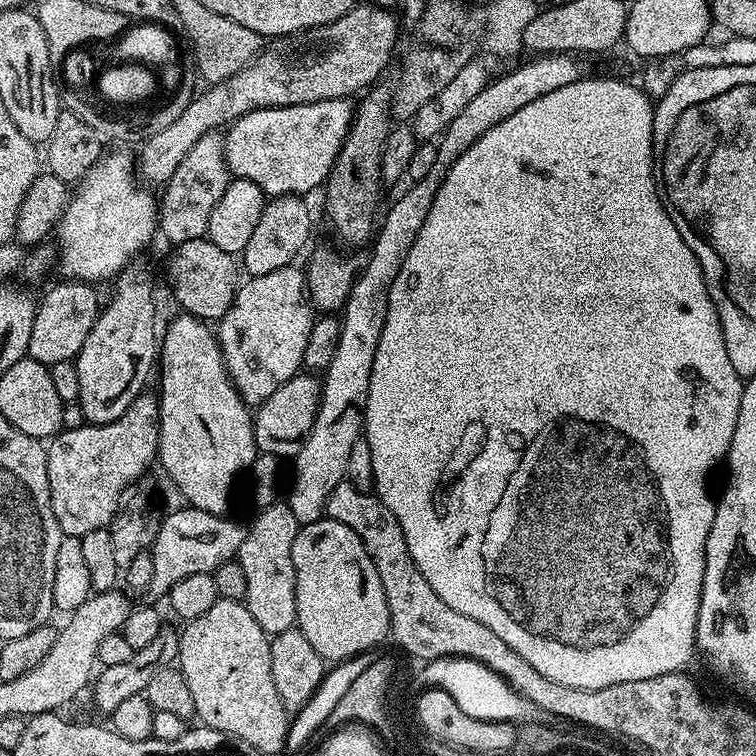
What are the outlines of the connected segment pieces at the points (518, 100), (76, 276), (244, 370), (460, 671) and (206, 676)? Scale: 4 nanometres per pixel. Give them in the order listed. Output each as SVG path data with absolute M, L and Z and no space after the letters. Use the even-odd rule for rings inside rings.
M547 53L530 58L526 64L502 75L500 78L491 79L490 83L478 92L478 95L468 103L456 120L448 125L438 140L437 165L422 181L409 183L409 188L393 202L387 205L382 219L374 233L370 249L372 253L368 261L362 264L355 282L348 295L347 302L342 309L342 323L340 325L340 338L338 350L334 350L334 359L330 366L322 373L322 387L320 390L320 405L314 418L314 426L310 426L308 435L304 437L300 451L294 457L296 465L292 468L292 489L286 496L290 510L294 510L294 518L298 518L301 526L310 522L325 519L328 499L334 490L345 479L348 471L350 449L354 442L361 439L364 430L364 407L370 390L370 370L374 370L374 354L378 354L378 338L382 338L382 326L386 326L386 310L390 302L390 286L394 286L394 278L398 278L398 270L402 270L402 262L406 262L406 254L410 254L410 246L414 246L414 238L418 238L418 230L422 230L422 222L426 222L426 214L430 214L430 206L434 206L434 198L442 186L448 173L448 167L465 153L482 136L499 122L504 122L512 114L516 114L522 107L528 106L537 98L558 90L561 86L568 86L571 82L581 79L582 72L577 60L569 53Z
M112 152L103 157L99 163L79 181L76 192L71 193L68 205L60 218L60 223L54 229L55 239L60 239L60 252L58 248L58 268L69 280L83 280L85 282L97 282L96 280L108 280L120 275L121 270L131 264L141 255L140 251L147 246L158 232L158 200L147 192L149 189L136 188L132 181L134 176L134 160L124 152Z
M296 266L253 276L239 285L233 304L218 321L218 339L228 376L245 404L259 406L266 402L278 386L301 371L313 319L308 281Z
M449 658L446 660L430 660L423 665L420 672L421 685L430 688L441 688L458 702L470 718L482 718L483 720L507 720L509 722L531 722L534 724L555 725L557 723L554 714L546 714L546 710L538 710L530 698L522 698L512 689L496 672L492 672L488 665L479 660L467 658Z
M218 599L214 602L214 606L210 606L210 610L206 610L206 614L198 614L198 618L187 621L180 632L178 667L186 678L186 686L190 686L190 694L194 697L194 710L203 727L225 732L228 736L236 736L237 739L257 748L262 754L279 754L283 748L284 716L287 710L282 706L282 698L278 698L278 690L274 690L274 674L270 670L270 637L262 630L262 626L258 626L258 622L254 622L254 614L250 614L247 604L239 600Z

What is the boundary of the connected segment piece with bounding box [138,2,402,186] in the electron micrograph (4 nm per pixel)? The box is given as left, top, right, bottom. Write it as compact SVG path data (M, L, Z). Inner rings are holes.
M360 2L334 22L323 24L317 28L305 28L302 32L295 32L293 36L273 39L244 71L226 78L220 84L211 85L207 89L209 92L201 100L193 98L189 102L188 108L174 122L171 122L170 126L159 130L158 134L154 134L139 145L139 175L141 172L149 180L149 182L147 181L149 185L163 186L167 184L168 179L174 174L174 170L178 170L182 158L186 158L190 146L194 146L194 142L198 142L198 138L202 138L208 132L223 129L229 122L246 115L254 108L285 108L286 106L298 106L323 100L343 100L355 97L355 92L358 92L357 94L363 93L365 89L379 81L376 79L383 74L384 67L391 62L392 51L396 48L396 35L400 30L402 31L402 28L398 23L395 11L379 8L371 2Z

